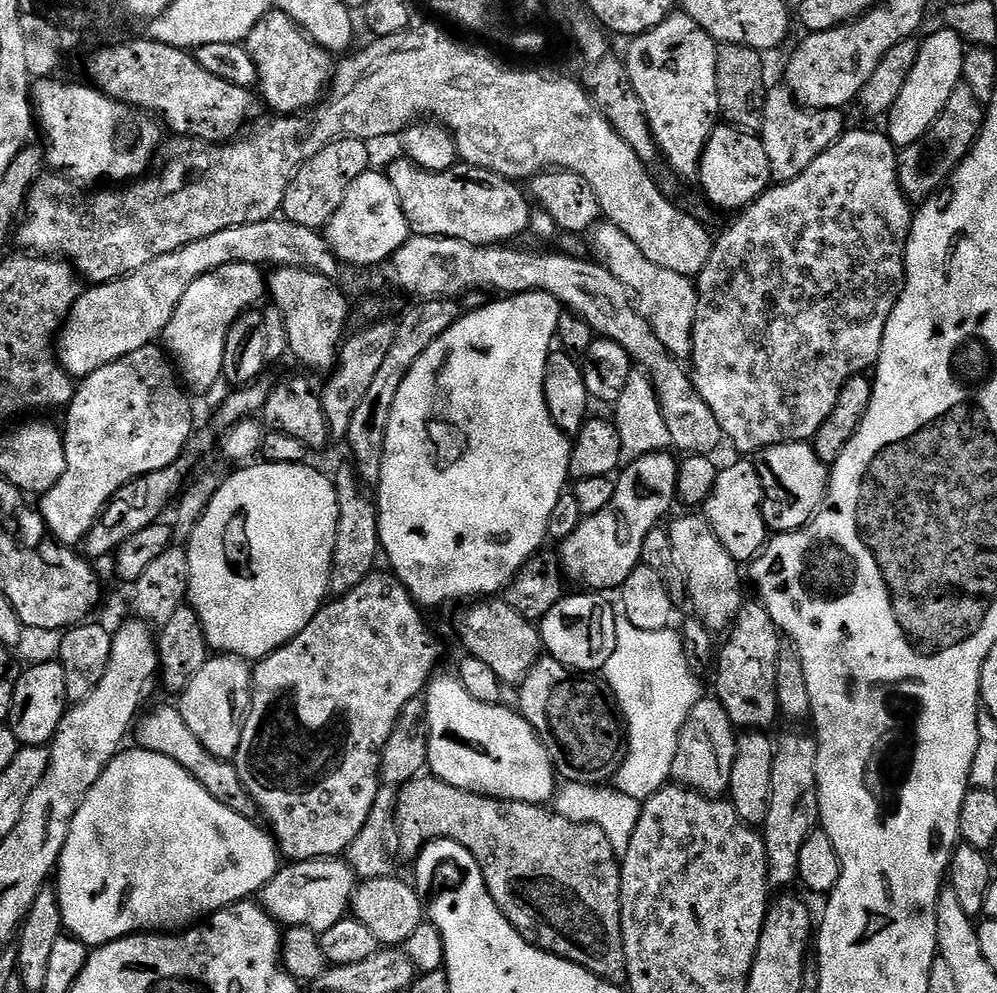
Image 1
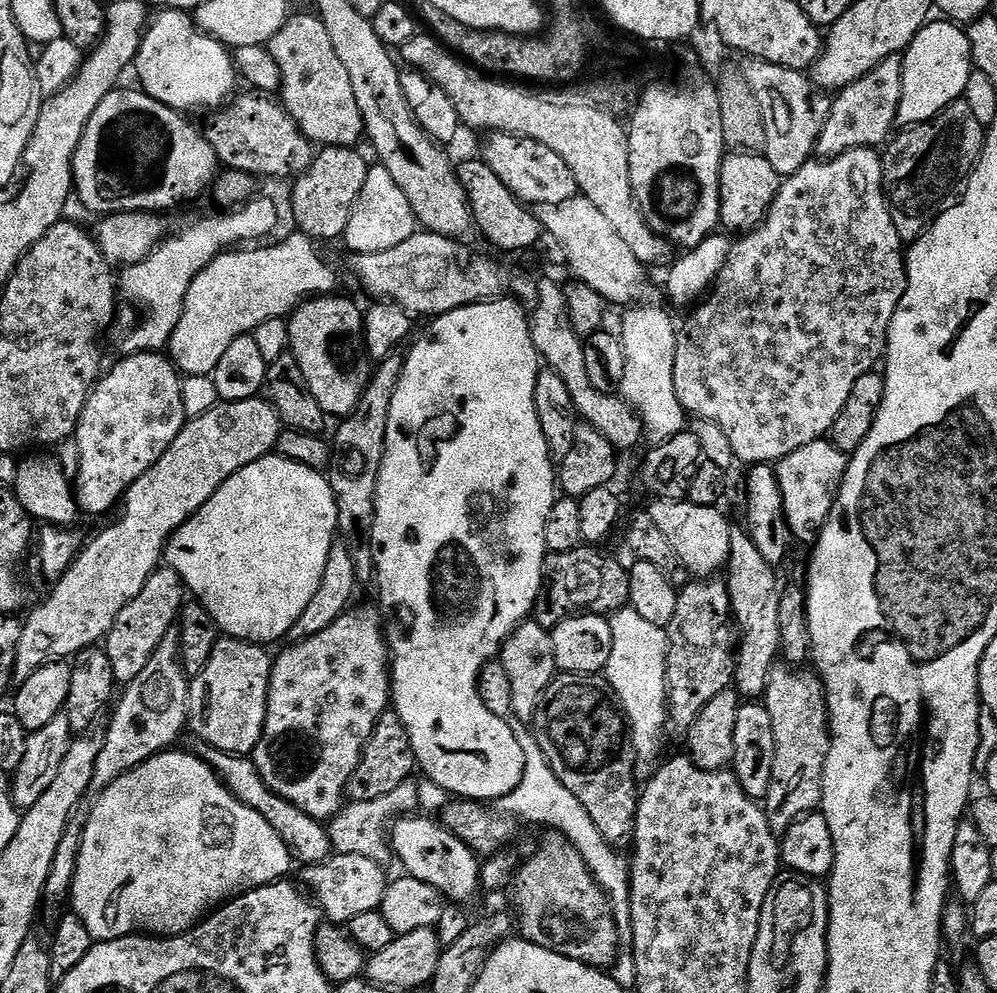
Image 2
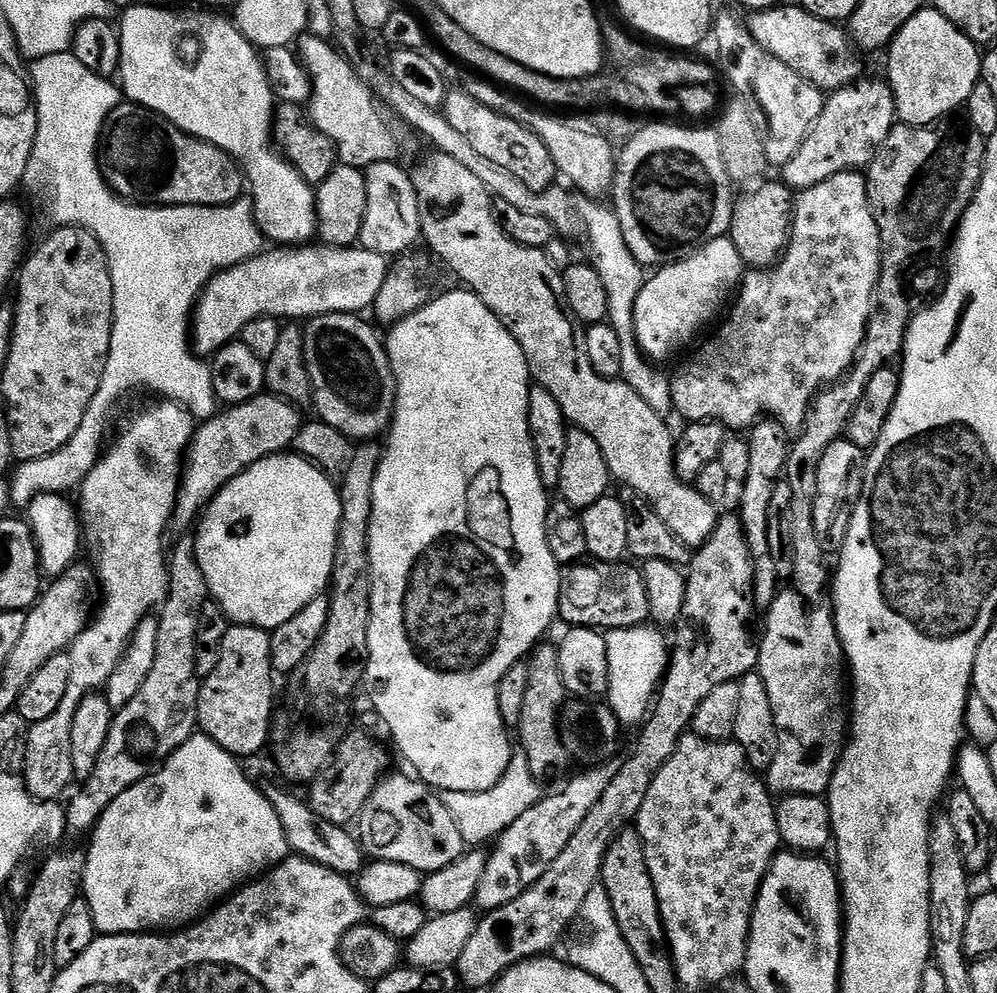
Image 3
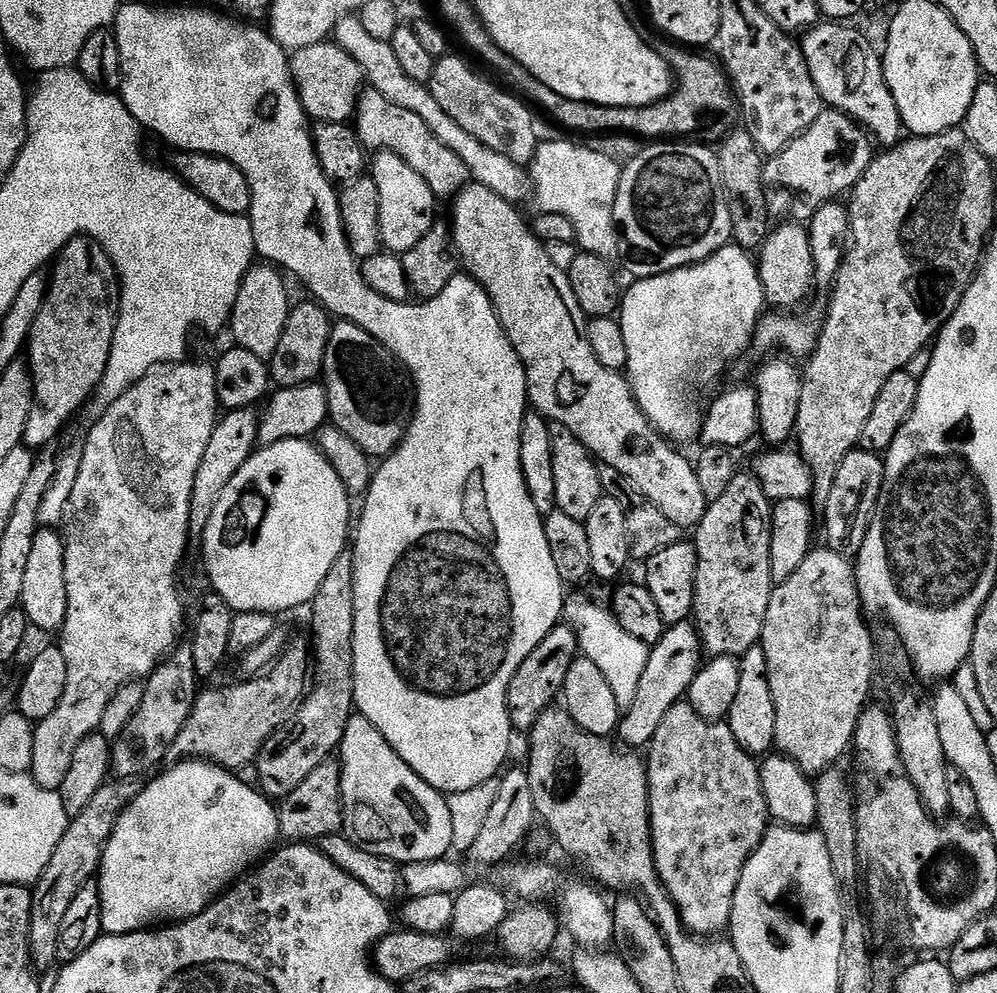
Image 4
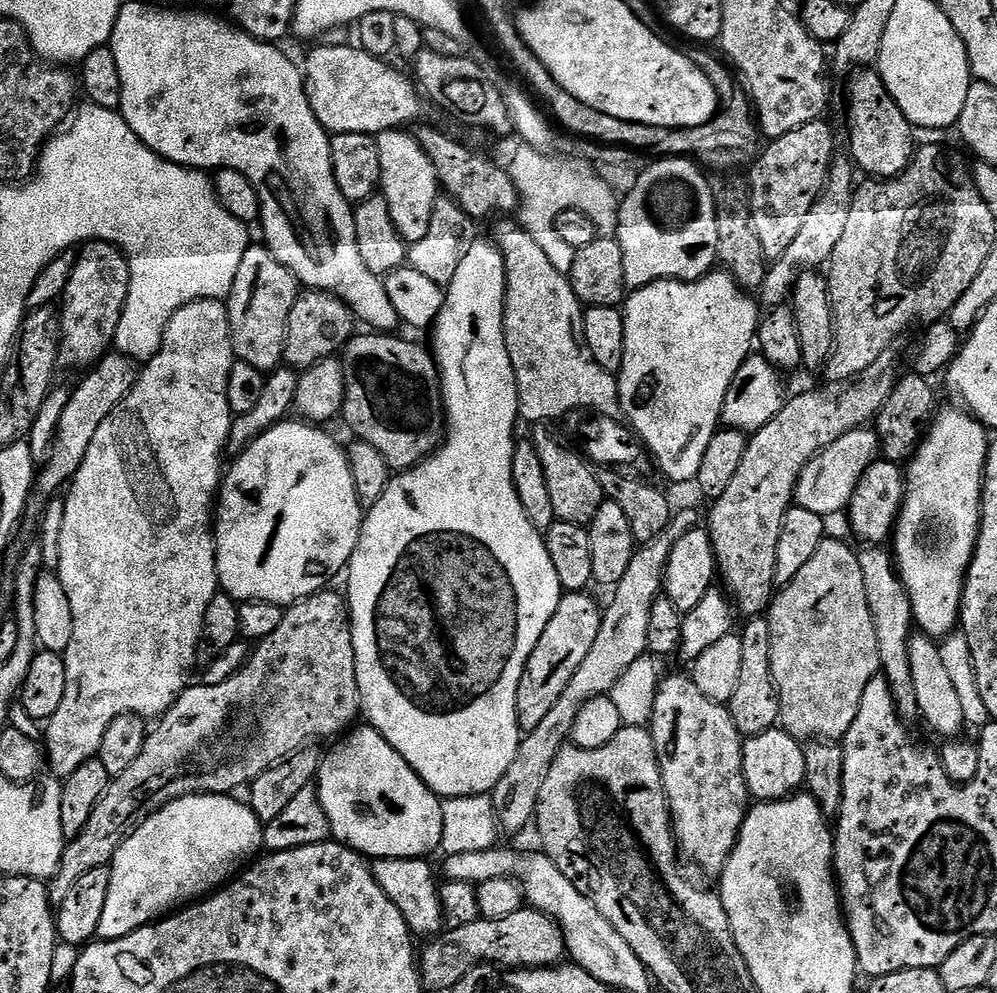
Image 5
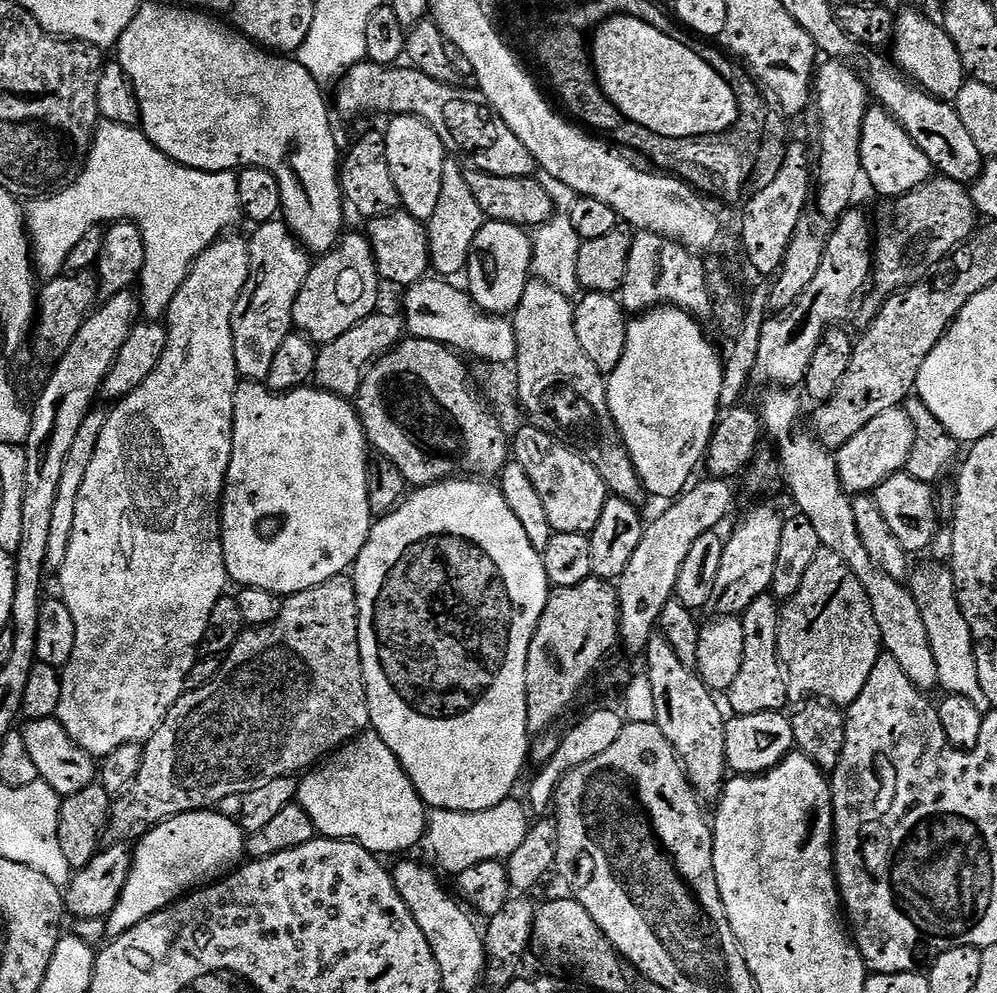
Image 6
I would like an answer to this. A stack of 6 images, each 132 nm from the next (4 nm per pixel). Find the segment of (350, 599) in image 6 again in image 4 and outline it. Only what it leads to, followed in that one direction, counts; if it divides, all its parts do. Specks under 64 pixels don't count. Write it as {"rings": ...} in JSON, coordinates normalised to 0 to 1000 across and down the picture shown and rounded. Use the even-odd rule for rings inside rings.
{"rings":[[[308,644],[297,645],[285,653],[281,662],[268,676],[238,687],[234,693],[213,693],[210,697],[202,696],[197,702],[195,711],[191,715],[191,723],[187,723],[187,731],[183,731],[183,739],[175,743],[175,747],[169,756],[174,766],[183,765],[207,765],[210,769],[220,769],[230,775],[242,775],[248,771],[256,770],[261,762],[261,757],[267,751],[267,747],[286,732],[287,726],[297,716],[297,710],[305,704],[311,693],[311,649]],[[112,783],[94,800],[94,805],[82,816],[82,820],[71,823],[62,848],[54,852],[54,860],[42,876],[32,894],[32,923],[30,924],[30,961],[37,976],[57,974],[58,937],[62,934],[66,915],[70,908],[99,879],[100,866],[104,862],[104,853],[112,843],[118,824],[124,819],[128,809],[137,802],[141,791],[132,783]]]}

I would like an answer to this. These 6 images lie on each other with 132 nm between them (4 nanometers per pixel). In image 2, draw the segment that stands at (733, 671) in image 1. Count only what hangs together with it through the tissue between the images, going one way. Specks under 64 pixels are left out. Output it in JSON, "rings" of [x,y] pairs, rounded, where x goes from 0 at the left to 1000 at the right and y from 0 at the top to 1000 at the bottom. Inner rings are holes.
{"rings":[[[742,530],[735,531],[732,538],[729,576],[728,587],[734,607],[734,623],[741,636],[736,692],[747,706],[758,707],[765,702],[770,690],[770,679],[779,672],[782,661],[780,622],[784,587],[782,588],[781,582],[778,581],[779,573],[772,566],[768,566],[764,558],[760,558],[760,550],[755,546],[753,539]]]}

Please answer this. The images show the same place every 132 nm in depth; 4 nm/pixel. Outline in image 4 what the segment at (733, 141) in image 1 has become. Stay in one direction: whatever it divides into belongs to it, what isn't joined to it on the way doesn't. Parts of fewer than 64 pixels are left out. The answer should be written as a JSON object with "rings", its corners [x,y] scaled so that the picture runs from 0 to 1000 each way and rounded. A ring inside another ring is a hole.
{"rings":[[[782,224],[771,233],[768,244],[760,252],[760,273],[767,303],[778,312],[798,312],[816,291],[816,256],[809,229],[802,224]]]}

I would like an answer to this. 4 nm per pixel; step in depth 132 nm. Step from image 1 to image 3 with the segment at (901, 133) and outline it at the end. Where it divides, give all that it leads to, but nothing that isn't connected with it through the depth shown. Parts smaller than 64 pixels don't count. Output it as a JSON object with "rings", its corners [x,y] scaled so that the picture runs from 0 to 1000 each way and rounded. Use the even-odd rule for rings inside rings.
{"rings":[[[929,6],[909,26],[901,30],[901,34],[889,49],[891,55],[891,74],[889,80],[895,88],[899,100],[899,116],[902,124],[916,125],[917,128],[937,125],[941,121],[954,118],[958,109],[966,110],[970,106],[977,87],[983,84],[984,49],[957,22],[949,19],[944,12],[934,6]]]}

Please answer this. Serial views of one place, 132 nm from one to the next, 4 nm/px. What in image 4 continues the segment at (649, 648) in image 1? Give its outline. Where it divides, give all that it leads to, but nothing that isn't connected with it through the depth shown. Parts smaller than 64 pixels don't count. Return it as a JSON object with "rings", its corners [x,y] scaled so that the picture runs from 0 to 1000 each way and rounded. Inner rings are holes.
{"rings":[[[574,594],[566,602],[565,627],[578,635],[578,647],[585,664],[596,667],[600,675],[608,682],[616,703],[622,714],[628,714],[636,707],[636,699],[640,695],[640,687],[644,684],[644,675],[648,675],[648,663],[651,650],[636,638],[629,636],[614,617],[613,611],[597,608],[586,594]]]}

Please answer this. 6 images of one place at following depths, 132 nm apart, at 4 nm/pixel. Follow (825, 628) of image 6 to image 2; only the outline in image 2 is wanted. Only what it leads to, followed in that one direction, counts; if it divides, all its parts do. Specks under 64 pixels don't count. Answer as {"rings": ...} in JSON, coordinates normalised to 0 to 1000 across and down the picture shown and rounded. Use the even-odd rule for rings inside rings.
{"rings":[[[779,671],[770,679],[770,690],[766,696],[764,707],[772,715],[772,728],[776,730],[776,779],[772,783],[772,796],[770,802],[764,807],[766,819],[770,821],[772,828],[772,836],[779,840],[784,840],[796,827],[800,824],[810,821],[812,818],[817,818],[822,814],[822,805],[824,804],[824,788],[826,787],[826,768],[828,767],[828,759],[835,750],[835,742],[830,735],[830,708],[826,702],[826,688],[823,687],[822,682],[818,680],[817,676],[810,675],[810,677],[802,677],[806,675],[799,675],[794,671]]]}

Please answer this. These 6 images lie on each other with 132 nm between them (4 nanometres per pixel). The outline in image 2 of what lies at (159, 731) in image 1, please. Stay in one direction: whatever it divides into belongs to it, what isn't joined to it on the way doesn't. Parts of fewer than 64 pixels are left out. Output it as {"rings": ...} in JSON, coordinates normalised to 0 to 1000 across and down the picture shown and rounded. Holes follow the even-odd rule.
{"rings":[[[194,744],[192,748],[191,756],[193,760],[201,765],[206,765],[216,775],[218,781],[221,782],[221,787],[247,813],[251,816],[259,816],[259,820],[263,820],[263,824],[267,824],[267,828],[271,828],[271,832],[275,832],[275,836],[279,836],[283,848],[287,848],[293,865],[298,871],[324,870],[330,862],[334,861],[335,857],[332,844],[329,842],[328,833],[322,827],[311,824],[311,820],[299,816],[299,812],[287,808],[287,804],[275,800],[275,796],[271,796],[271,792],[267,792],[263,779],[259,779],[259,771],[255,771],[252,761],[227,759],[223,755],[219,755],[215,751],[198,744]]]}

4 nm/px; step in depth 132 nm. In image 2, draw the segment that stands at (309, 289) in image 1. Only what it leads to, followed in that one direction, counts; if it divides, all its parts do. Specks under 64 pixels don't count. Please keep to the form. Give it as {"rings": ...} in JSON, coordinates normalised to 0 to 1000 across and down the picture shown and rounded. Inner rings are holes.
{"rings":[[[342,296],[314,298],[305,303],[289,322],[291,358],[303,369],[303,381],[311,389],[311,397],[323,409],[326,420],[348,421],[356,415],[365,394],[373,384],[374,368],[344,371],[341,359],[353,359],[362,353],[365,336],[365,314],[353,302]]]}

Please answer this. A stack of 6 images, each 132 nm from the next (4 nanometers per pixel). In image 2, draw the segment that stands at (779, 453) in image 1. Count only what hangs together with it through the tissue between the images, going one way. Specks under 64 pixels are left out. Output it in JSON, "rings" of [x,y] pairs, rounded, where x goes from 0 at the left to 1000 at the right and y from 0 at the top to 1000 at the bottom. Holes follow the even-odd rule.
{"rings":[[[830,441],[812,445],[812,449],[804,449],[796,453],[796,457],[778,464],[776,470],[786,507],[786,521],[799,545],[802,543],[809,550],[817,549],[843,495],[851,465],[852,460],[838,451]]]}

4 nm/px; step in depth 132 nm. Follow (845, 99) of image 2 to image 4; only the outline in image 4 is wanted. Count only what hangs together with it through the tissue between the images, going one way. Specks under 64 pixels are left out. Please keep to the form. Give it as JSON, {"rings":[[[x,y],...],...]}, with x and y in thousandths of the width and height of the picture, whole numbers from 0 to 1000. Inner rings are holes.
{"rings":[[[827,108],[826,112],[820,115],[820,119],[816,119],[816,123],[804,134],[800,139],[796,139],[796,143],[792,143],[783,153],[777,154],[766,166],[766,194],[768,195],[768,203],[770,204],[770,212],[775,219],[778,220],[793,220],[798,224],[809,224],[813,222],[814,217],[817,216],[820,210],[831,203],[838,202],[843,199],[843,196],[854,194],[855,188],[865,179],[865,175],[869,175],[869,171],[873,167],[875,158],[877,156],[877,142],[874,137],[871,136],[868,130],[864,129],[859,122],[847,113],[843,113],[839,109]]]}

